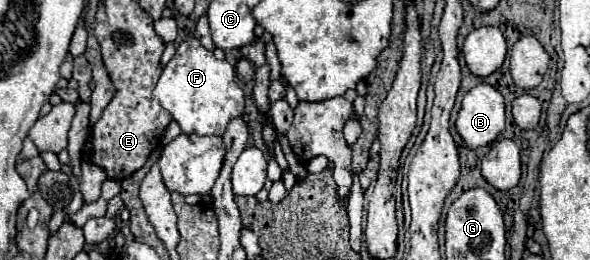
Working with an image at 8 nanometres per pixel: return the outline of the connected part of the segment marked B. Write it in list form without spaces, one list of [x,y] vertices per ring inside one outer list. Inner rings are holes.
[[[488,83],[472,87],[460,107],[456,129],[470,149],[488,145],[504,131],[504,97]]]

